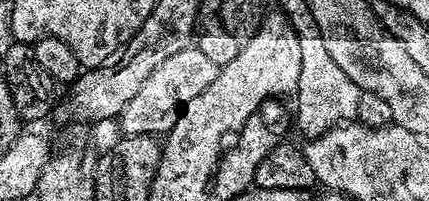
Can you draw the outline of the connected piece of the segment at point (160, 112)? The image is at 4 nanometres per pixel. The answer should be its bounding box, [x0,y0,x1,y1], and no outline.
[118,45,220,136]

